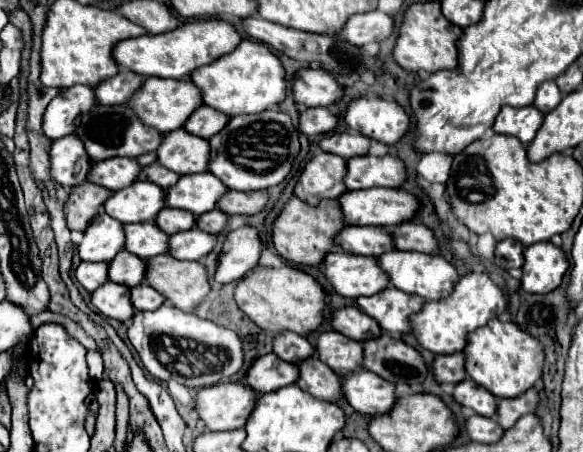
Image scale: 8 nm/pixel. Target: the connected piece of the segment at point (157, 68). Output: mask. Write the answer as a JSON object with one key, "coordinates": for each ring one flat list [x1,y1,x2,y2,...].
{"coordinates":[[198,19,198,21,186,21,178,25,176,29,160,35,142,35,132,37,126,41,120,41,112,49,112,57,120,67,126,67,142,77,172,77,172,79,188,79,188,75,218,57,230,53,240,43,238,31,222,21,222,19]]}

